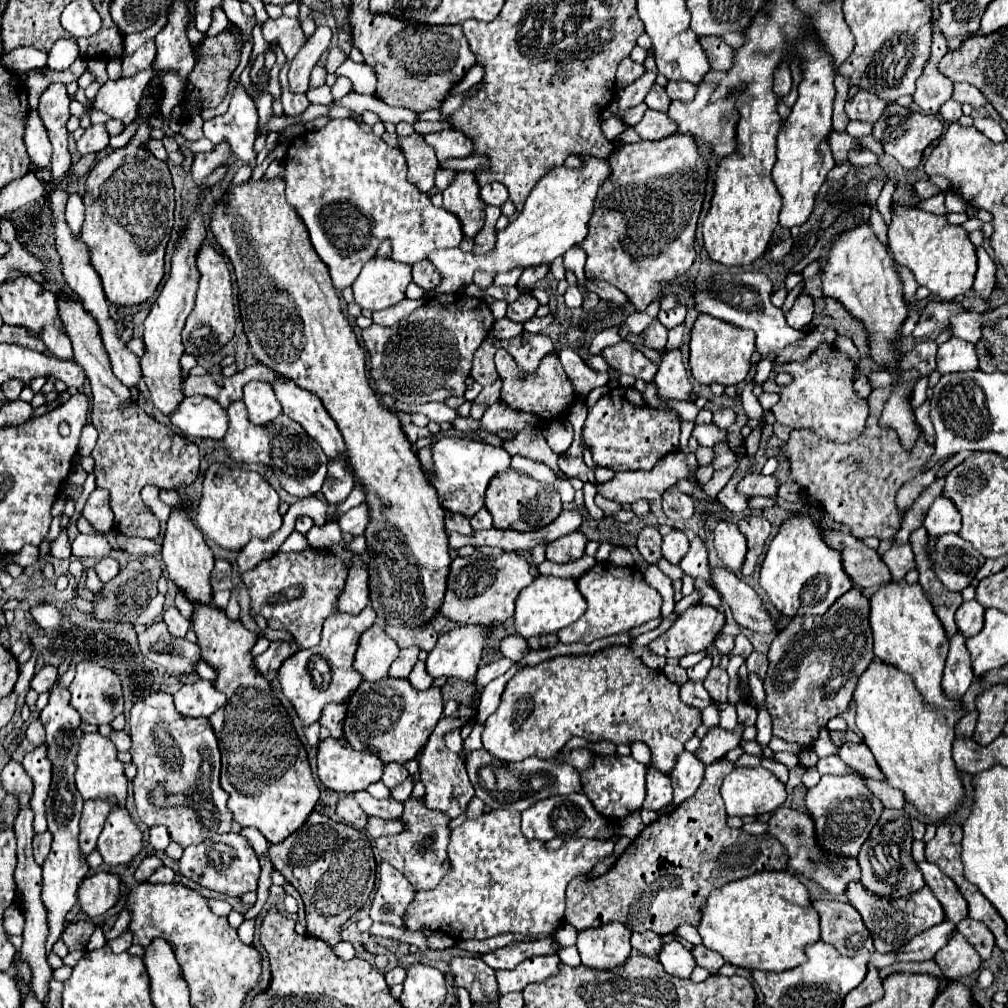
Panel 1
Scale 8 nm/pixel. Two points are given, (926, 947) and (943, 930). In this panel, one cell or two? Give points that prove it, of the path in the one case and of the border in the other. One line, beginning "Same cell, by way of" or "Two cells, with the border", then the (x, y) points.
Same cell, by way of (934, 938)

